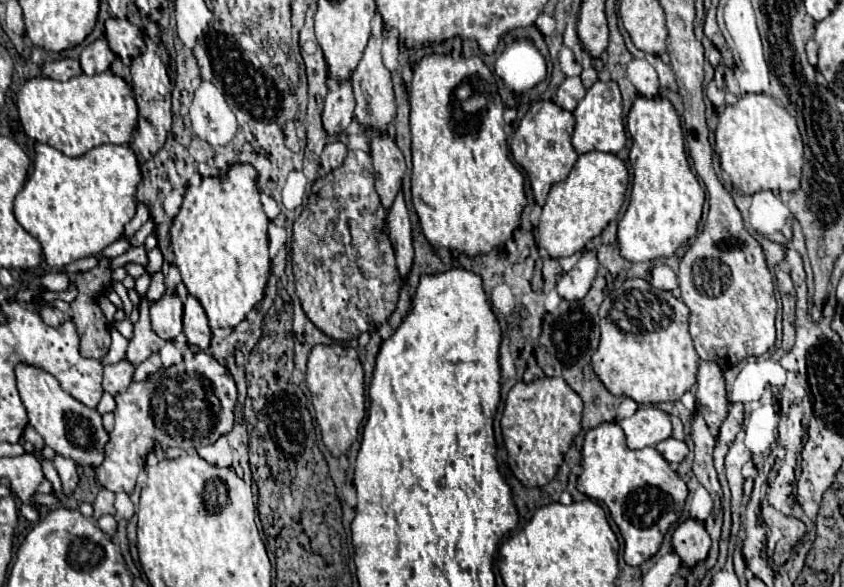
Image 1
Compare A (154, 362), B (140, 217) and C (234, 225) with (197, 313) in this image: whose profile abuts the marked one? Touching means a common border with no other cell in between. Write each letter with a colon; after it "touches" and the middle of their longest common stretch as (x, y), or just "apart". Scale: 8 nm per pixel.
A: apart
B: apart
C: touches (203, 309)

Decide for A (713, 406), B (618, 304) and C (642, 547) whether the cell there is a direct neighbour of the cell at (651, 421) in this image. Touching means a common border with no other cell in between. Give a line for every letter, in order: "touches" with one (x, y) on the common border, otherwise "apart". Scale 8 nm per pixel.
A: apart
B: touches (649, 404)
C: touches (627, 444)

